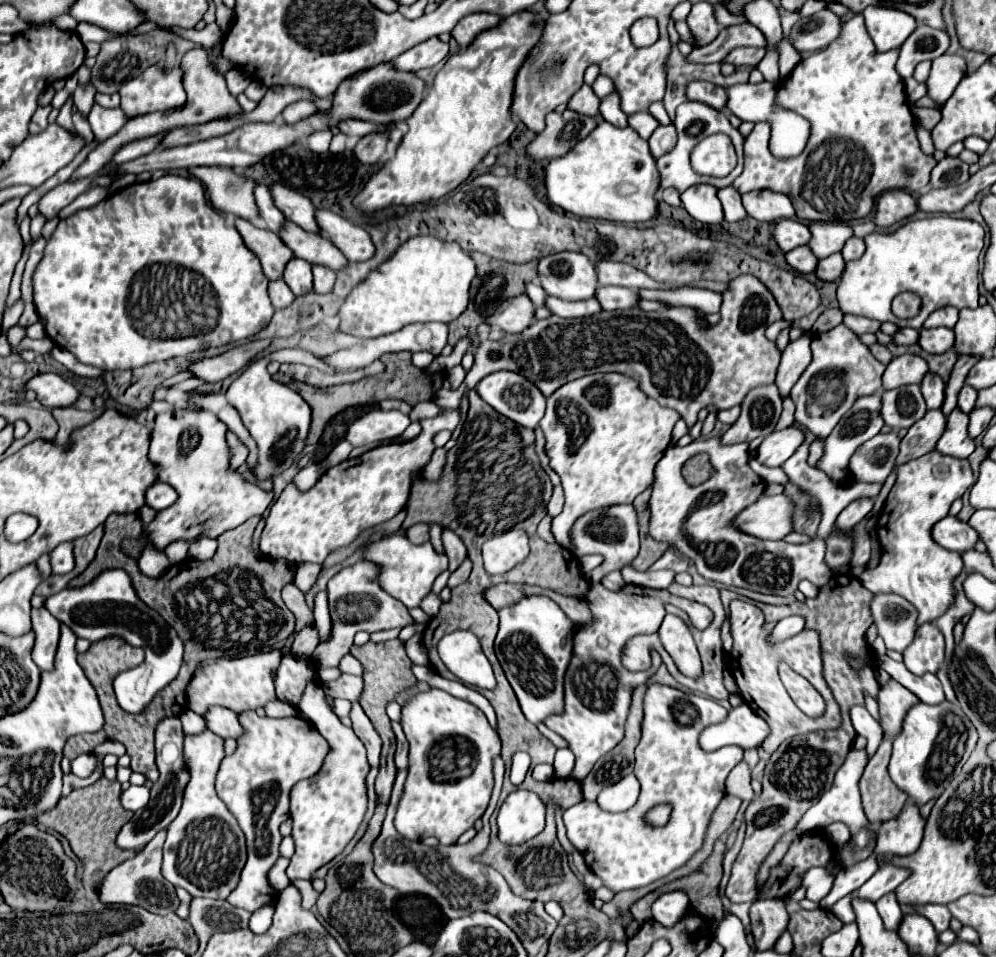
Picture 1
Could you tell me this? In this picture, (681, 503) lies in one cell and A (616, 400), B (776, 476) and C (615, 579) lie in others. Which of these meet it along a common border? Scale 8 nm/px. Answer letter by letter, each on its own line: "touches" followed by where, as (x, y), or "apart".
A: touches (655, 465)
B: touches (756, 473)
C: apart

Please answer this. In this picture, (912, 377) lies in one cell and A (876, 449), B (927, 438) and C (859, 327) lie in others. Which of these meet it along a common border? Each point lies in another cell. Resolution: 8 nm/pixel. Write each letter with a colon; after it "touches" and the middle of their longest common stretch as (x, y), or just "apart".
A: apart
B: apart
C: apart

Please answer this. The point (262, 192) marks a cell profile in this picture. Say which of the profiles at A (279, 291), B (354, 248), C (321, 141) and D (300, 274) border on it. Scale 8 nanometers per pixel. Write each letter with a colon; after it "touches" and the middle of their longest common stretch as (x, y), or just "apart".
A: apart
B: apart
C: apart
D: apart

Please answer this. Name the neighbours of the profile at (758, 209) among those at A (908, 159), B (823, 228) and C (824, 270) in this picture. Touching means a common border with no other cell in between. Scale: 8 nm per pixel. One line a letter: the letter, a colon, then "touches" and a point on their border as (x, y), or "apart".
A: touches (776, 191)
B: apart
C: apart

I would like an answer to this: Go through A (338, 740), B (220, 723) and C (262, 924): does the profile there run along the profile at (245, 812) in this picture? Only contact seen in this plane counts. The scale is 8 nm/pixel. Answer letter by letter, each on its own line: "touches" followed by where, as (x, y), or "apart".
A: touches (319, 768)
B: touches (241, 725)
C: touches (262, 907)

